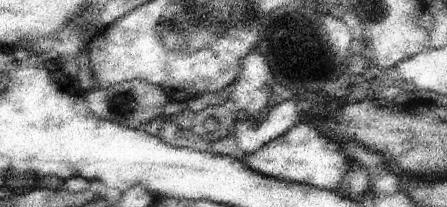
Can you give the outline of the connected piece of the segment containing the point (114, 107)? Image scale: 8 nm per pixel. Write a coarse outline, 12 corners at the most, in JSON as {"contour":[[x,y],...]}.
{"contour":[[139,79],[85,96],[97,118],[136,129],[172,99]]}

